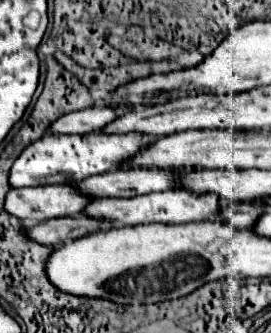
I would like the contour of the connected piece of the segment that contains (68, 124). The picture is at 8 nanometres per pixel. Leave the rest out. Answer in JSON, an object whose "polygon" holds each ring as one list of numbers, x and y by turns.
{"polygon":[[92,105,88,109,58,117,48,127,48,131,52,135,88,135,102,129,112,119,116,119,116,109,104,109,104,105]]}

